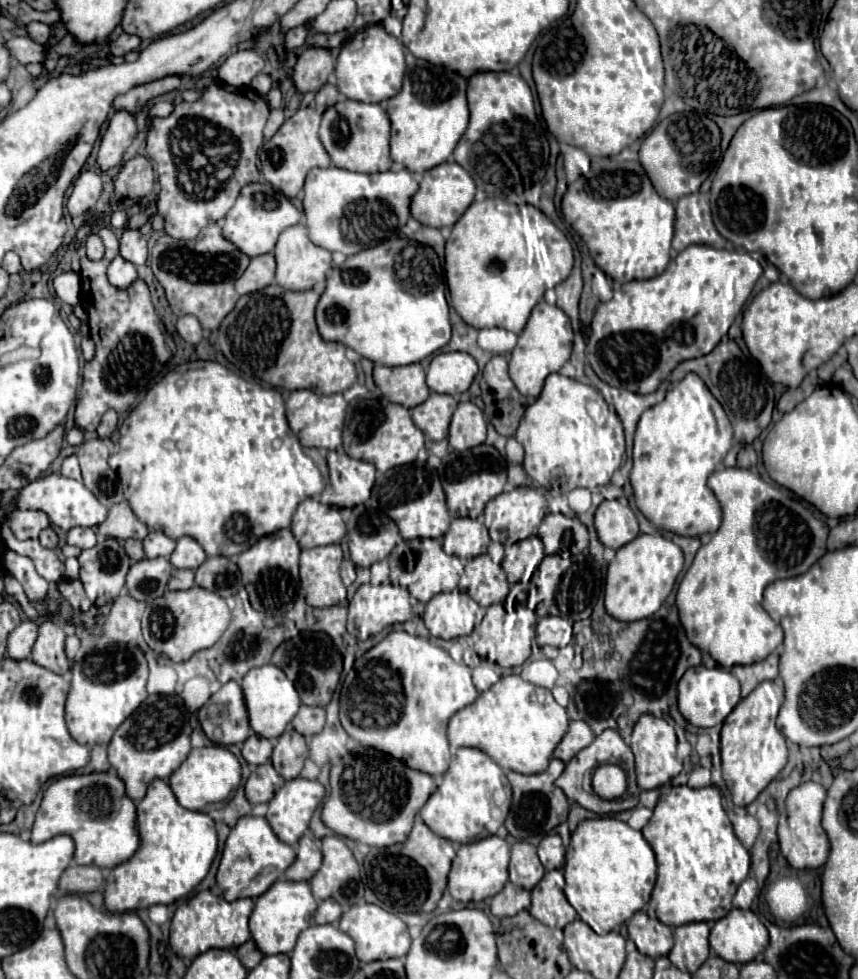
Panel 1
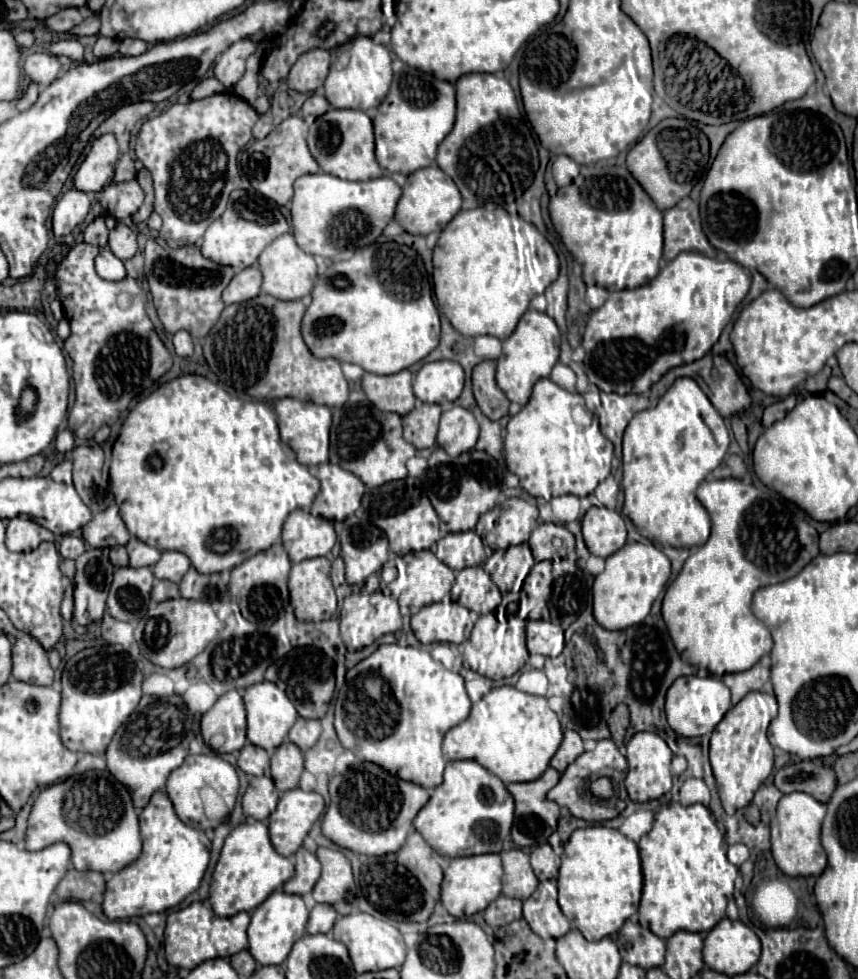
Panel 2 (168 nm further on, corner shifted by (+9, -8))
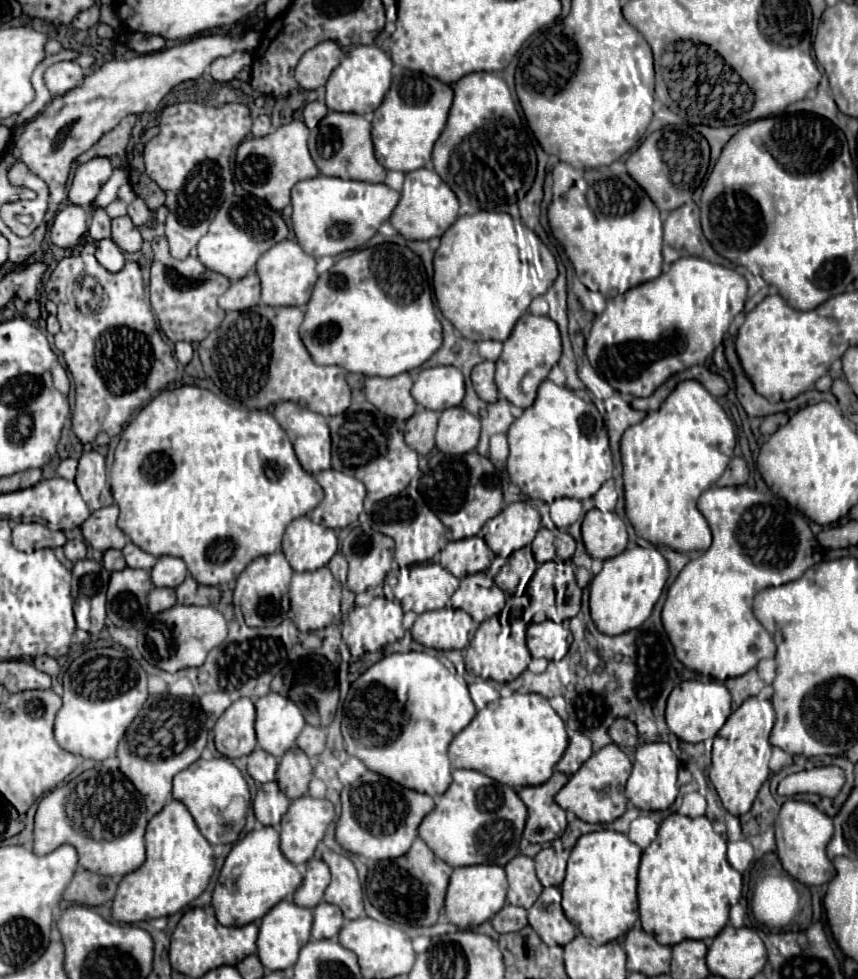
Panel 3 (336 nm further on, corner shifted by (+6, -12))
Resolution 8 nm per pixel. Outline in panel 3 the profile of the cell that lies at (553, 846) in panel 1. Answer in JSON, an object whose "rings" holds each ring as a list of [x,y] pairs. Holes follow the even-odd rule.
{"rings":[[[556,839],[553,843],[555,848],[553,845],[549,845],[540,850],[540,852],[536,854],[536,858],[534,858],[534,862],[536,862],[536,874],[538,874],[538,880],[542,882],[544,888],[559,886],[563,882],[566,874],[568,859],[565,860],[556,855],[557,851],[563,851],[563,848],[559,848],[561,845],[559,840]]]}

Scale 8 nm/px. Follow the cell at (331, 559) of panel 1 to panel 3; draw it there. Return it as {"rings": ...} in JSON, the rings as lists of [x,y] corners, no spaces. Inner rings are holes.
{"rings":[[[320,568],[318,572],[302,572],[302,574],[296,572],[290,584],[288,596],[290,596],[290,608],[294,612],[292,620],[300,632],[312,632],[312,630],[326,628],[332,624],[334,616],[340,614],[342,588],[328,568]]]}

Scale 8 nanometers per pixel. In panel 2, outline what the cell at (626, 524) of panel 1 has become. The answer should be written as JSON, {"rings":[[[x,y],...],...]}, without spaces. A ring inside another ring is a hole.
{"rings":[[[591,506],[581,524],[585,544],[591,554],[607,558],[625,546],[627,528],[619,512]]]}

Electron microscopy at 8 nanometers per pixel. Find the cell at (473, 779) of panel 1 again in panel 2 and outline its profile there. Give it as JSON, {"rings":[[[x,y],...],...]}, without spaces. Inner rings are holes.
{"rings":[[[475,760],[447,762],[445,780],[413,820],[425,842],[443,856],[473,856],[501,852],[513,824],[513,800],[505,784]]]}

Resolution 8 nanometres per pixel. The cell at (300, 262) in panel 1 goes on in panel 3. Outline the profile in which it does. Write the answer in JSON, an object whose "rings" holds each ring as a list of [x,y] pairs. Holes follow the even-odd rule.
{"rings":[[[282,240],[270,248],[270,252],[264,252],[258,258],[256,274],[262,282],[262,302],[268,306],[304,306],[310,300],[310,292],[318,280],[316,260],[294,240]]]}

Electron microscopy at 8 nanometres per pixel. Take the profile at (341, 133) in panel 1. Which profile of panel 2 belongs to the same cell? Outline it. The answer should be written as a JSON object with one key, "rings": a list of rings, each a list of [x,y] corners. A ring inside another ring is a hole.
{"rings":[[[329,108],[311,124],[307,144],[321,170],[331,176],[339,176],[343,180],[373,180],[383,174],[375,158],[373,122],[363,110]]]}

